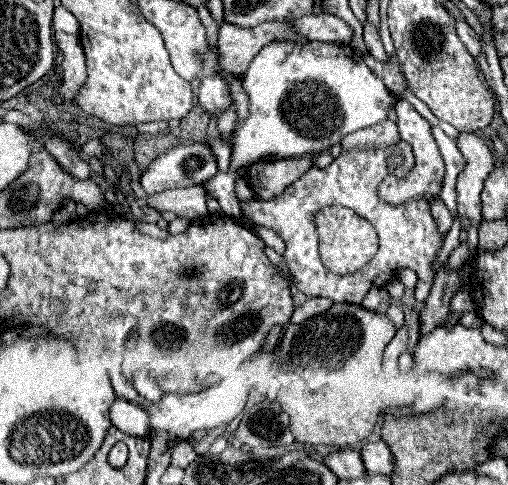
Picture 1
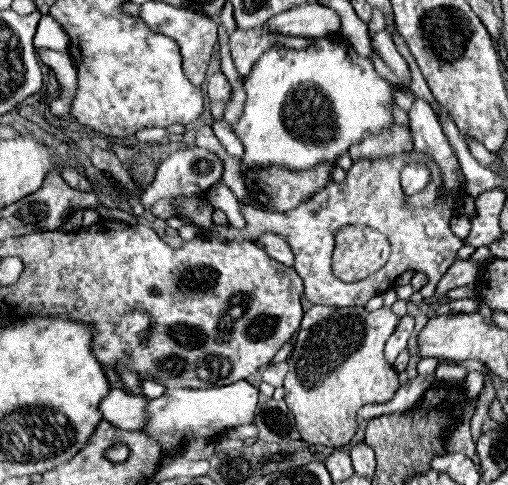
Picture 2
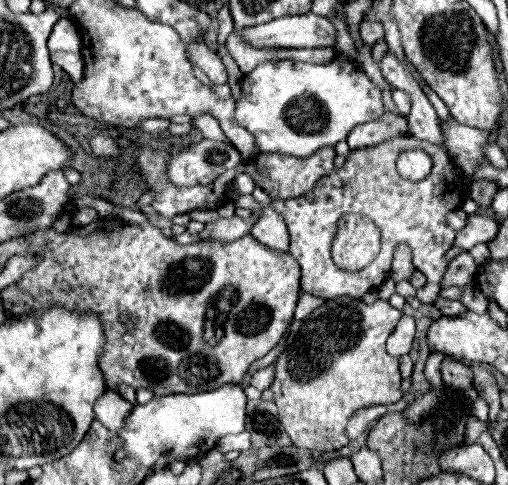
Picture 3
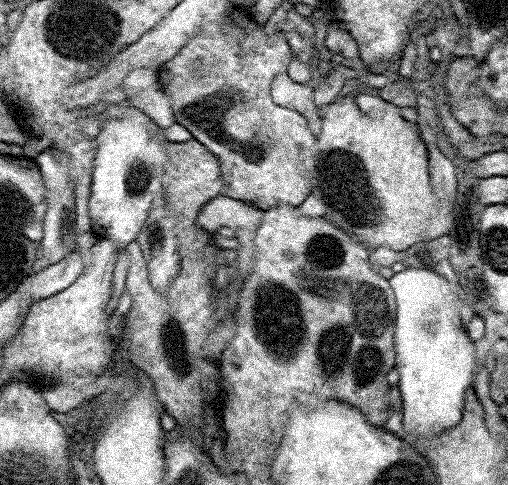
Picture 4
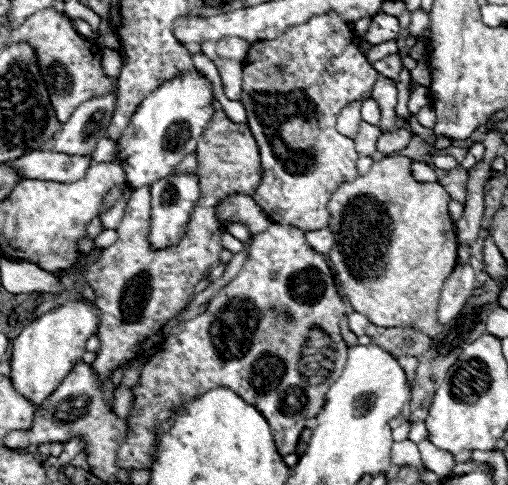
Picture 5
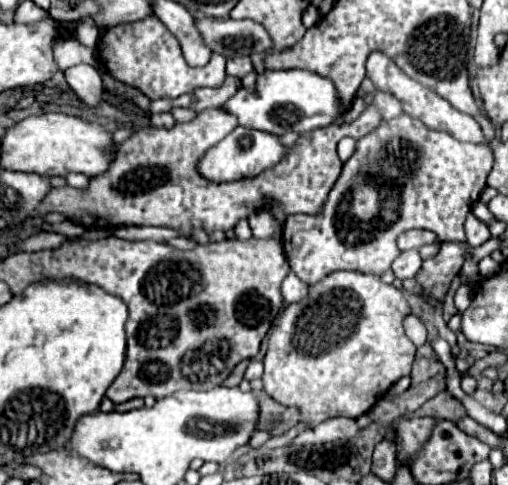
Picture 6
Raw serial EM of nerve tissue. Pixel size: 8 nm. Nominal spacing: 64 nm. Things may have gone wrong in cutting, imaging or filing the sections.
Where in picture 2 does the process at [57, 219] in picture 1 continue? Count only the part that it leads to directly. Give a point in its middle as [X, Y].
[75, 222]

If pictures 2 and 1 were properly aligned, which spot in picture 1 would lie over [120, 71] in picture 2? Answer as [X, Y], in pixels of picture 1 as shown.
[119, 59]

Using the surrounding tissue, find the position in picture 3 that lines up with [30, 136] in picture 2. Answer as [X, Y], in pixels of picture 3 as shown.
[31, 133]

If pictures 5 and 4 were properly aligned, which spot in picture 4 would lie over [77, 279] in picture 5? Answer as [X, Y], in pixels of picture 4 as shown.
[117, 365]

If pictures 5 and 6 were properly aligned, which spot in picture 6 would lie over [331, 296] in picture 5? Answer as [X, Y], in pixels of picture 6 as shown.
[260, 336]

